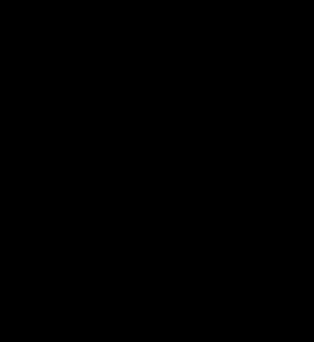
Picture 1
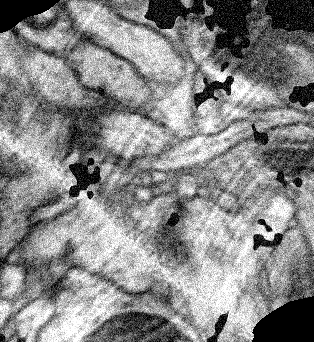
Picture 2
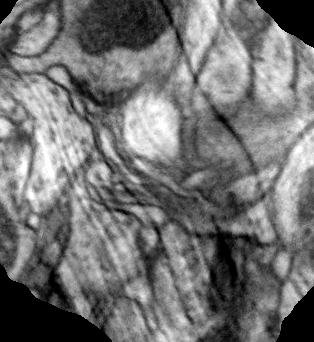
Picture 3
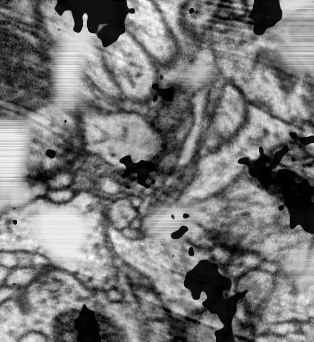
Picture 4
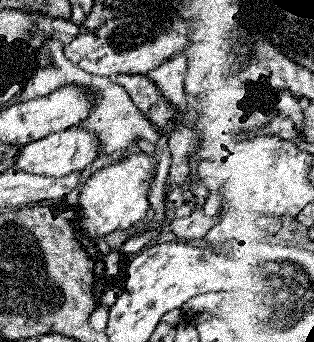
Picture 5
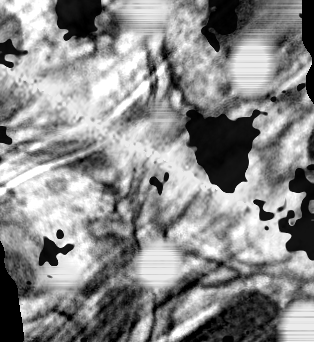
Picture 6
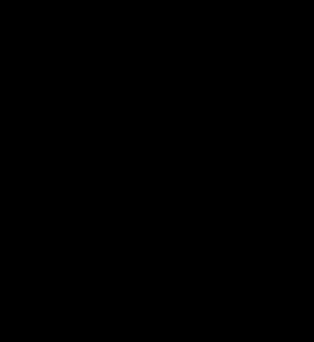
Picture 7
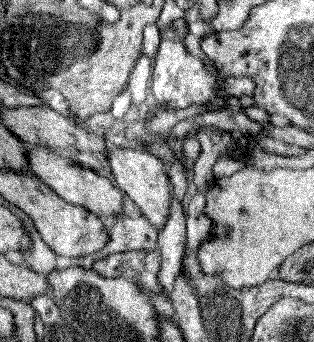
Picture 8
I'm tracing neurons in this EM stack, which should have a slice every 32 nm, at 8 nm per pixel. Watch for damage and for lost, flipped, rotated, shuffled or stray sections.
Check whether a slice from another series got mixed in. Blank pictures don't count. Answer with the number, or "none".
none

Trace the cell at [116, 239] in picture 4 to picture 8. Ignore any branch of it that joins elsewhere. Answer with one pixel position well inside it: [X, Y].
[265, 214]

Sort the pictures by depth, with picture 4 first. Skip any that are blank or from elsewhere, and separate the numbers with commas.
4, 3, 5, 2, 6, 8

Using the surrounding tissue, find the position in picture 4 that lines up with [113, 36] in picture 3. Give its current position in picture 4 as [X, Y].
[17, 110]

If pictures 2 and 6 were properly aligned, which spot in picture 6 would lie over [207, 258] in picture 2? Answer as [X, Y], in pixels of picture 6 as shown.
[60, 177]

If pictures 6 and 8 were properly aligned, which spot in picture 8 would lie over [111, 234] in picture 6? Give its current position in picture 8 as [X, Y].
[212, 234]

